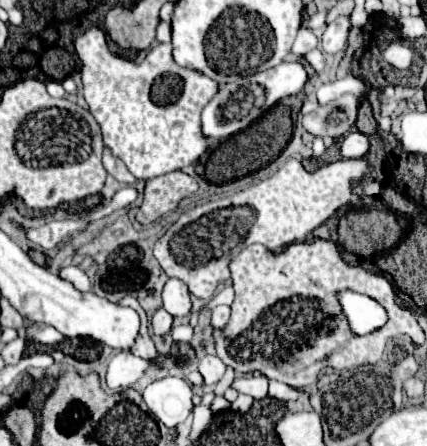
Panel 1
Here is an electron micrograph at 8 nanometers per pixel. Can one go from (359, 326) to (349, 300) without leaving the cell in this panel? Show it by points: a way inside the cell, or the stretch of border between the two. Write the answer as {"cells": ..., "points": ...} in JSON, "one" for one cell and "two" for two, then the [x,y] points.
{"cells":"one","points":[[359,313]]}

